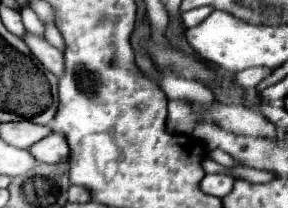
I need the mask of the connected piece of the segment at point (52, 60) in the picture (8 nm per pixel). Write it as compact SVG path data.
M24 32L22 40L29 47L30 52L54 74L54 76L62 76L62 68L64 68L64 54L54 48L44 36L36 36L32 32Z

